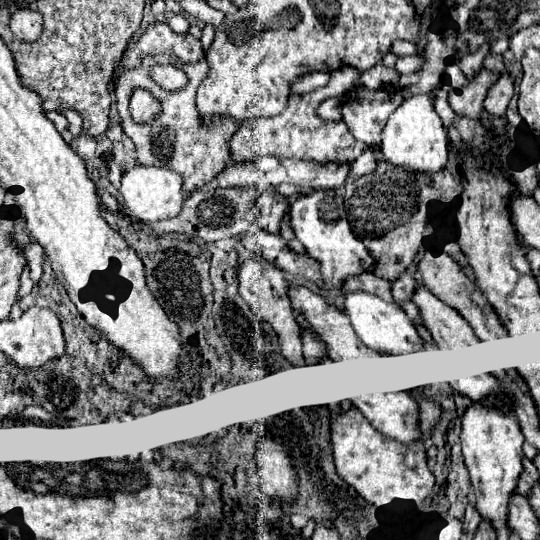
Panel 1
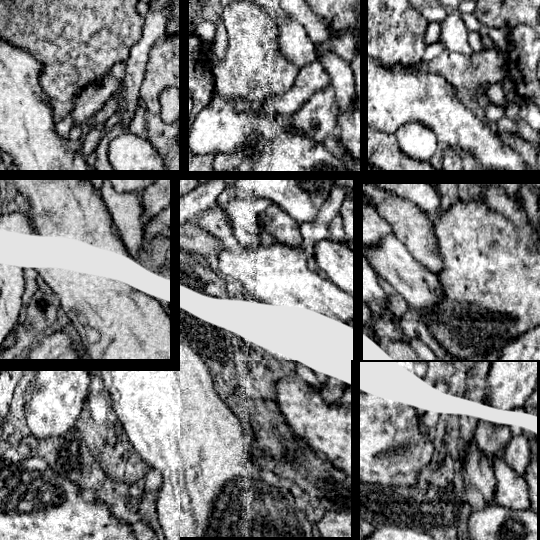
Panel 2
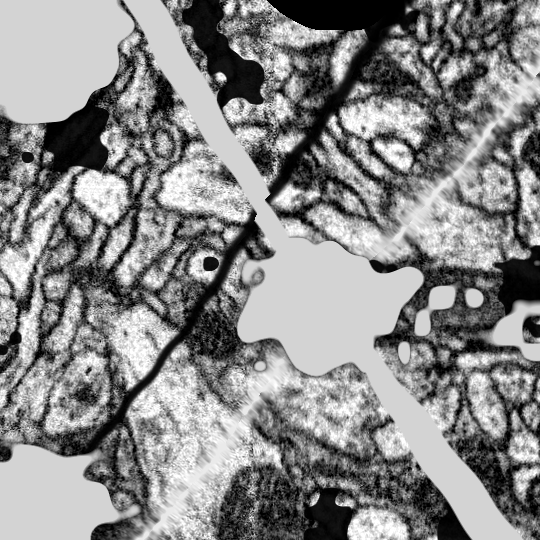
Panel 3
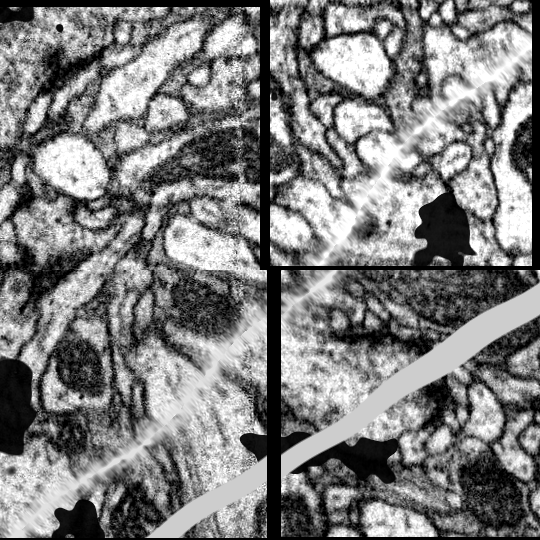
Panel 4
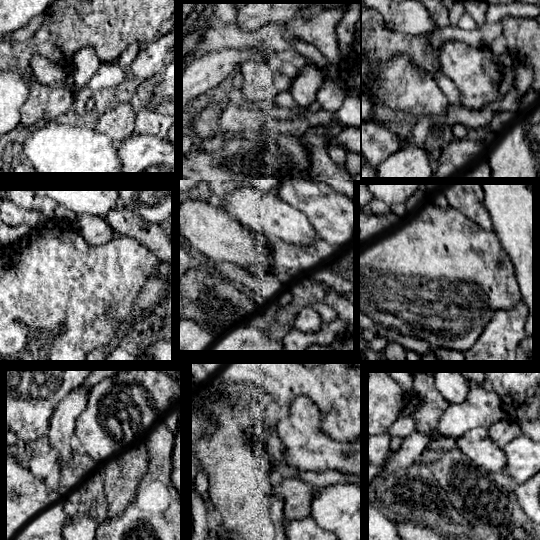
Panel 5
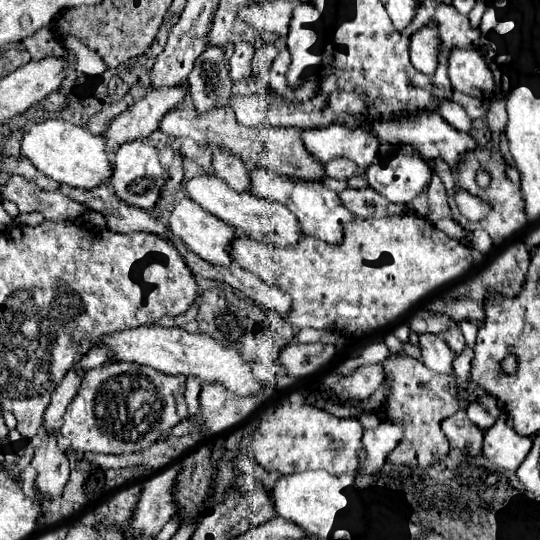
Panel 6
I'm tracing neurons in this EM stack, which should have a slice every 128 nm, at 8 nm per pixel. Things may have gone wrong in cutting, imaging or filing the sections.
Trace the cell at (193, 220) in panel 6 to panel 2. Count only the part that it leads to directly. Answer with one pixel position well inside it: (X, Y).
(276, 273)

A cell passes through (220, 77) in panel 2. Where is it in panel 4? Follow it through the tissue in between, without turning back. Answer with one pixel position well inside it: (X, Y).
(231, 77)

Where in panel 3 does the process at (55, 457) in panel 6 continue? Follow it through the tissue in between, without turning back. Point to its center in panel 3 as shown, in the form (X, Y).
(154, 226)

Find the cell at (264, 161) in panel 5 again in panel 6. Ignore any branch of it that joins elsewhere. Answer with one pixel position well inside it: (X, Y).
(138, 174)

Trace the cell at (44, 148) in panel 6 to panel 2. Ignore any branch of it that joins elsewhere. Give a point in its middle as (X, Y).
(135, 160)

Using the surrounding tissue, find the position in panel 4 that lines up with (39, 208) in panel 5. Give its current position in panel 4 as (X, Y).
(19, 188)

